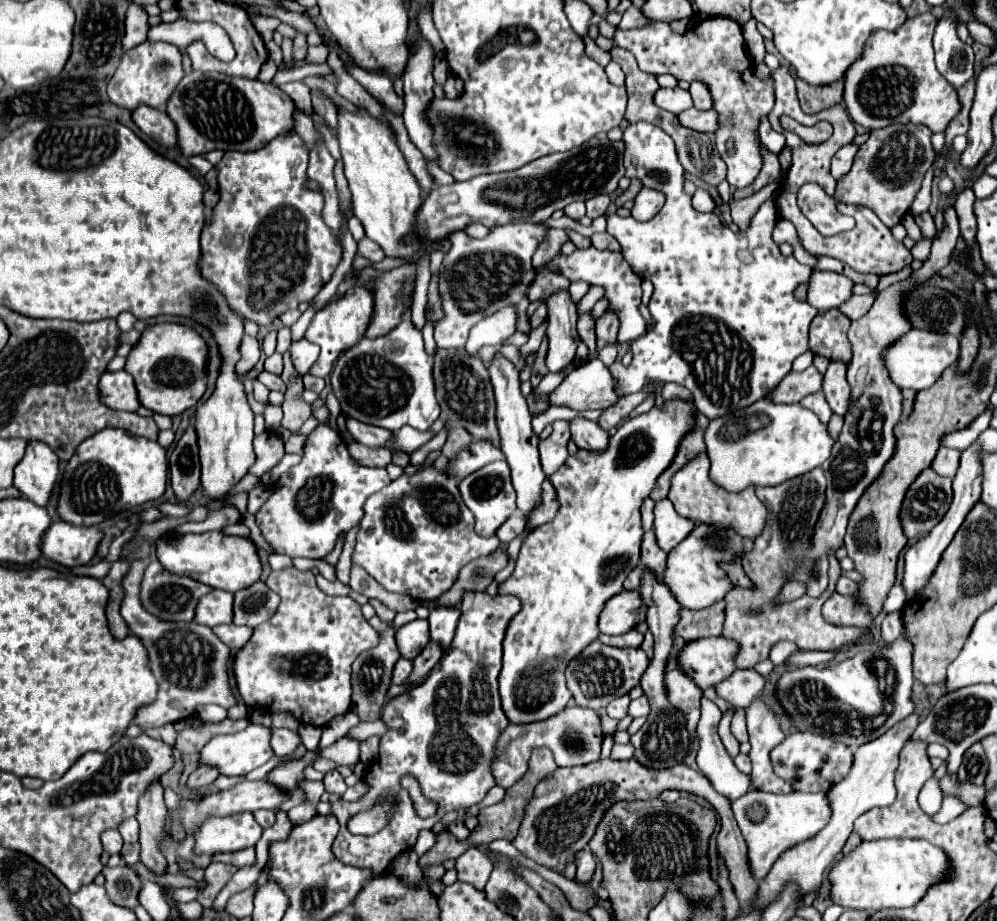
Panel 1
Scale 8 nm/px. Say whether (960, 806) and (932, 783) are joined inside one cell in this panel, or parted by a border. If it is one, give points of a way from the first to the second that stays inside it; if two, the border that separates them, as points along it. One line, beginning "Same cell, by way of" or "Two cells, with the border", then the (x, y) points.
Two cells, with the border (933, 816), (936, 813), (938, 813), (938, 811), (940, 811), (941, 809), (943, 793)

